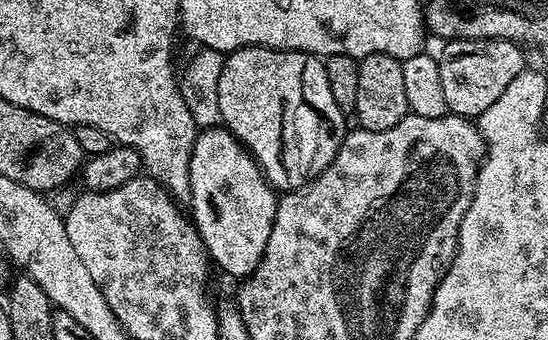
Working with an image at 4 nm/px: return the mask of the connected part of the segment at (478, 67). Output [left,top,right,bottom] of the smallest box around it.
[438,38,526,118]

